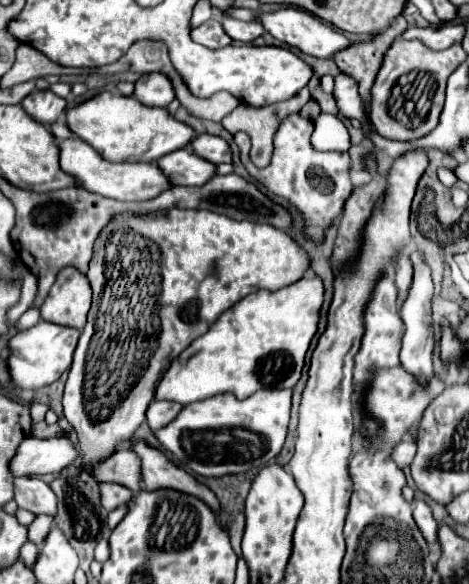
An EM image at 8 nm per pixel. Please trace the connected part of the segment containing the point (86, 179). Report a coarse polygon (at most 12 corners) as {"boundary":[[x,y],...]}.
{"boundary":[[78,137],[60,167],[90,193],[148,201],[170,187],[158,165],[110,163]]}

